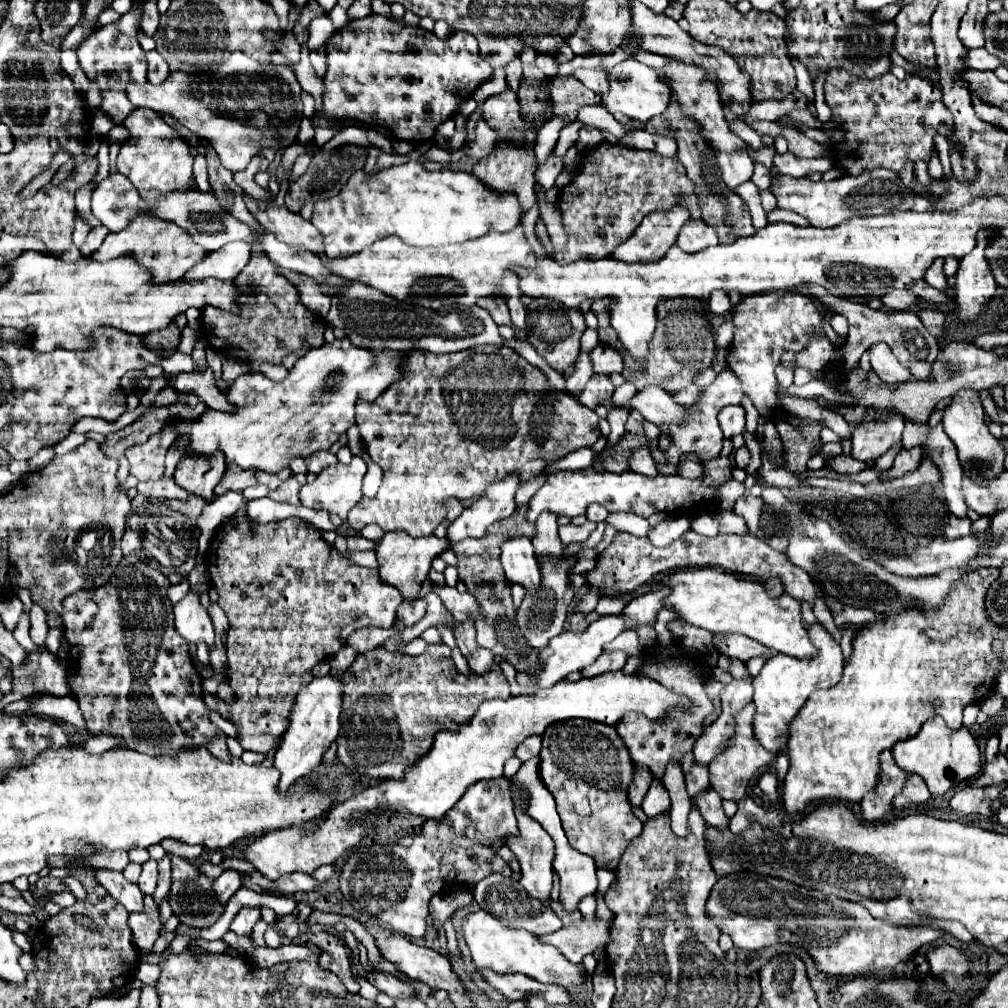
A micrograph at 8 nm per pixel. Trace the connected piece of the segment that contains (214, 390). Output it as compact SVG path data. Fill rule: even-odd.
M212 369L206 371L190 371L190 373L178 373L170 375L174 381L174 389L180 393L194 393L198 395L210 409L216 411L232 411L232 403L228 403L226 393L220 389L218 379L214 377Z

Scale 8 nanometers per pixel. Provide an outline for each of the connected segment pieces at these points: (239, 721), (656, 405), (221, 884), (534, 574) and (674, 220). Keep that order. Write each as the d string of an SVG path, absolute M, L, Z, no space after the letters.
M250 517L234 519L232 523L234 525L224 523L216 531L210 553L206 553L210 581L220 595L218 605L228 615L232 627L248 627L248 631L228 631L226 667L234 695L234 703L228 705L228 713L230 721L238 729L242 749L268 753L276 739L288 729L292 703L296 703L298 689L312 681L312 667L322 659L336 655L356 629L368 625L390 629L396 621L396 609L404 597L396 587L380 583L376 569L354 565L336 547L326 543L318 529L300 517L288 517L266 525L260 525Z
M648 385L642 391L638 391L628 403L628 411L638 411L644 419L656 423L664 433L668 431L670 423L686 421L688 413L684 405L678 405L672 395L668 395L664 389L656 385Z
M224 871L216 881L214 881L214 891L216 897L220 899L220 903L226 905L226 901L238 891L240 887L240 873L238 871Z
M526 535L506 539L502 543L502 567L510 583L518 583L524 589L540 587L540 569L534 555L532 541Z
M676 203L668 211L654 211L646 215L636 233L616 247L612 259L624 263L652 263L662 259L676 243L676 235L688 219L690 211L682 203Z

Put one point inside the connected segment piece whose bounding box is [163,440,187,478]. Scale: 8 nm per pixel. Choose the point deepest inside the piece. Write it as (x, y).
(174, 454)

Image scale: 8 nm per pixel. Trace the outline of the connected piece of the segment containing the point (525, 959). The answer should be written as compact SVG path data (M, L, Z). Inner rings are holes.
M488 911L470 913L464 921L464 939L470 947L472 961L478 969L490 969L494 973L522 973L540 983L556 983L560 987L582 987L588 981L588 973L582 963L570 963L552 945L540 943L534 933L524 929L512 929L492 917Z

